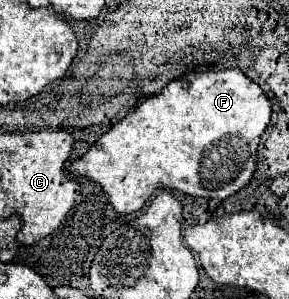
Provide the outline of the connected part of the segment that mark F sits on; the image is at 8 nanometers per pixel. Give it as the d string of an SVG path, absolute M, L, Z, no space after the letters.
M239 69L192 71L186 81L171 81L161 93L145 99L135 111L113 125L83 157L71 163L71 171L87 175L103 187L117 213L135 213L159 189L177 189L193 197L227 199L243 189L257 165L259 139L271 119L271 103L263 89Z

